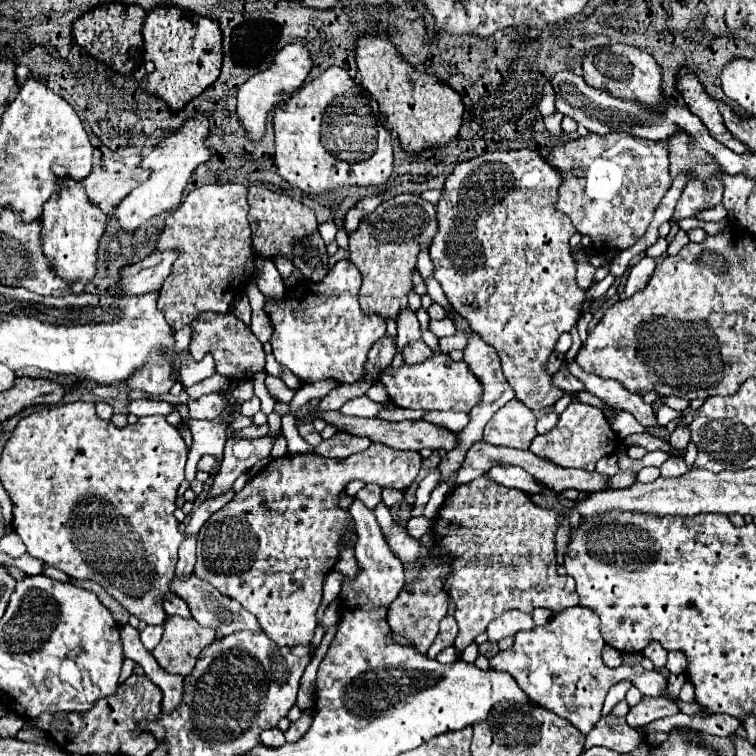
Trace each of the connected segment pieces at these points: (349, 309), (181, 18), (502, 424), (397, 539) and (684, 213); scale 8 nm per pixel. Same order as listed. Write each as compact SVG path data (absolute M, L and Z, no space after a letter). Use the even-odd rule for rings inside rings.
M342 259L328 271L322 283L302 281L296 287L286 289L280 301L266 301L264 311L274 331L270 343L276 361L288 367L304 383L324 379L334 379L338 383L362 381L366 373L366 355L382 337L382 327L386 327L386 321L380 319L380 315L364 315L360 311L360 285L362 277L358 267L348 259Z
M156 7L144 19L142 37L142 65L134 71L134 77L142 89L164 99L174 111L182 109L218 79L222 67L222 31L216 19L186 15L176 7Z
M518 399L496 411L484 429L486 443L514 449L528 449L536 435L536 415Z
M380 501L374 507L374 515L378 519L378 525L390 545L390 549L394 551L394 555L402 561L416 561L420 557L420 541L410 537L406 533L406 529L398 527L390 509L384 505L384 501Z
M708 179L708 181L688 181L684 191L682 191L682 197L676 205L676 211L670 220L670 233L666 237L668 243L672 242L676 233L678 232L678 225L676 219L682 219L682 217L692 217L694 213L702 211L702 209L708 209L708 207L714 207L722 201L722 183L720 179Z

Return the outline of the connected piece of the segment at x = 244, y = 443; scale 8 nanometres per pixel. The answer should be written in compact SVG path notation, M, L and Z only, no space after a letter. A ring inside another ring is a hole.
M230 437L224 447L224 459L220 473L214 477L208 497L216 497L232 487L236 477L244 471L254 467L258 461L266 459L272 451L276 439L260 437L260 439L246 439L246 437Z

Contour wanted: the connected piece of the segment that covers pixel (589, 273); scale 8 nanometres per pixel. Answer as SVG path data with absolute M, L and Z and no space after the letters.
M578 263L576 265L578 267L578 273L576 273L576 281L578 281L578 285L582 285L582 289L586 291L590 285L592 285L592 277L594 277L594 265L590 265L590 263Z

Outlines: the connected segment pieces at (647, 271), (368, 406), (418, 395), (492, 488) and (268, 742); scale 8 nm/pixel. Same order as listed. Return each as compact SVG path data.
M644 257L638 265L634 265L634 267L630 269L630 273L628 273L628 281L626 281L626 291L624 291L624 295L626 295L626 297L632 297L634 293L642 291L642 289L648 285L654 269L656 269L656 261L654 261L652 257Z
M362 395L362 397L356 397L356 399L350 399L350 401L346 401L346 405L340 409L344 415L358 415L358 417L376 417L378 415L378 411L382 411L386 407L386 403L384 405L380 405L380 403L374 403L374 401L370 401L366 395Z
M434 353L422 363L402 365L402 367L386 367L376 377L376 383L386 387L390 401L398 407L406 409L452 409L468 413L480 401L480 381L470 373L464 361L452 361L446 353Z
M486 475L474 479L468 485L454 487L444 507L440 509L438 517L434 519L434 537L436 537L434 551L442 549L448 555L454 555L452 573L448 575L448 579L444 579L444 583L450 597L456 603L454 617L458 623L458 637L454 641L454 649L458 657L462 655L464 647L468 647L474 641L474 637L488 627L492 619L496 619L500 613L508 609L532 613L532 609L544 607L550 609L552 613L560 613L568 607L578 605L574 579L562 577L556 571L558 565L554 551L554 533L558 529L558 521L560 513L536 507L524 491L492 483Z
M274 727L274 729L268 729L268 731L264 731L262 733L262 745L266 745L266 747L282 747L286 741L284 741L284 733L278 729L278 727Z

